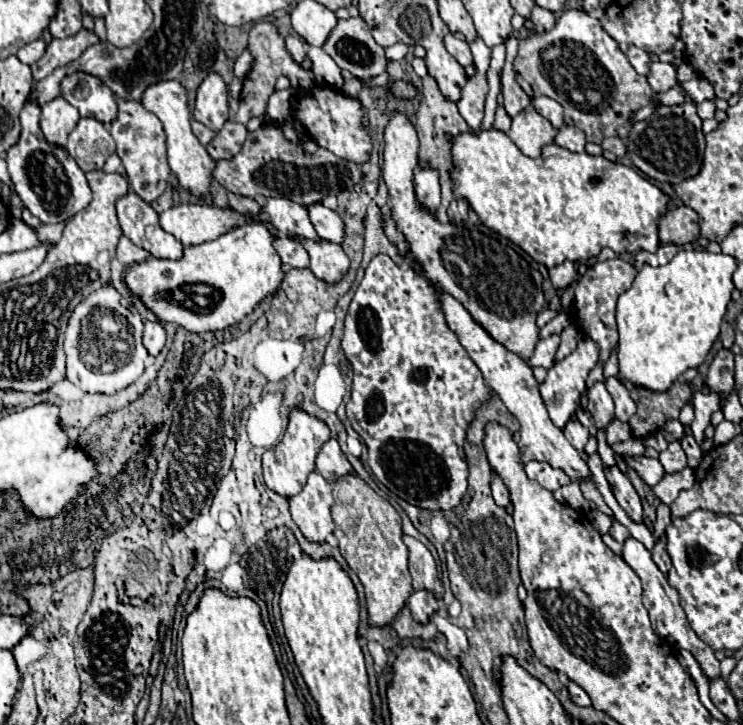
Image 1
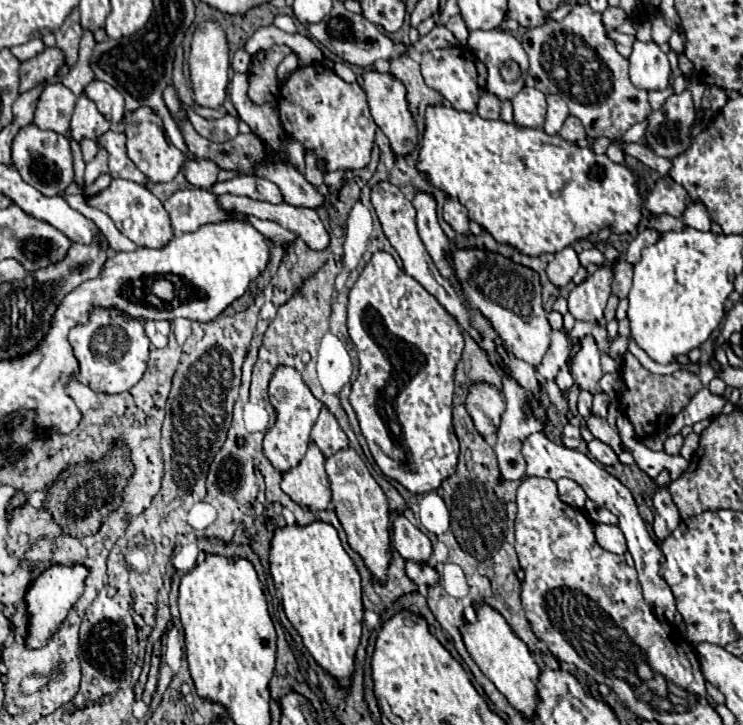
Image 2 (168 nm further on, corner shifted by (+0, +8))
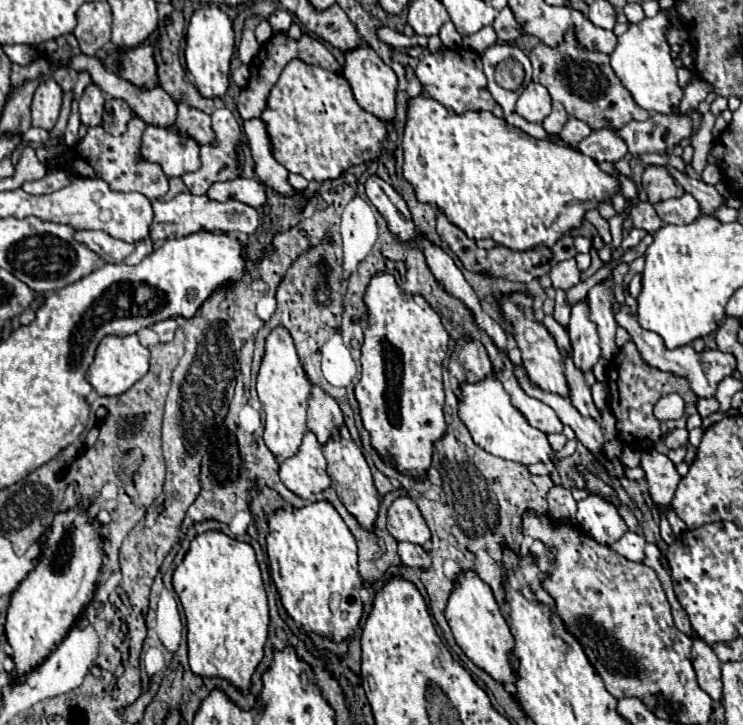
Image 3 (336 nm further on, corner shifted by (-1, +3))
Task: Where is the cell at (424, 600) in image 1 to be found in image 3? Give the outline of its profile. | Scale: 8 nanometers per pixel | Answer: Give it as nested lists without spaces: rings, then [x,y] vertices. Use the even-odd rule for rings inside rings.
[[[399,543],[399,557],[403,565],[407,567],[419,567],[419,569],[429,569],[431,567],[431,557],[429,553],[413,543]]]

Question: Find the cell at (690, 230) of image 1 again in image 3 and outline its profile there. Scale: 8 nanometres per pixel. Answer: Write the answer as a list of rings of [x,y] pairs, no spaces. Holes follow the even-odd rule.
[[[647,167],[643,173],[643,189],[647,193],[647,201],[655,205],[657,201],[667,201],[673,197],[681,197],[685,191],[675,183],[675,179],[663,167]]]

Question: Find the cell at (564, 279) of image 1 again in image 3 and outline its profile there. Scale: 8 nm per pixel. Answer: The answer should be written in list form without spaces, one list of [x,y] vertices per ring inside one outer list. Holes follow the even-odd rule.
[[[567,259],[567,261],[561,261],[557,263],[551,273],[549,273],[551,281],[553,281],[553,287],[555,289],[571,289],[573,285],[577,285],[581,281],[581,271],[577,269],[577,263],[575,259]]]

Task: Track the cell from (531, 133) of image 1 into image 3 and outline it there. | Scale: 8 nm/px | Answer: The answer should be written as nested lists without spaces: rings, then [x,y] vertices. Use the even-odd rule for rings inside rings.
[[[529,83],[519,97],[515,111],[531,123],[541,123],[551,113],[551,95],[549,95],[549,91],[543,85]]]

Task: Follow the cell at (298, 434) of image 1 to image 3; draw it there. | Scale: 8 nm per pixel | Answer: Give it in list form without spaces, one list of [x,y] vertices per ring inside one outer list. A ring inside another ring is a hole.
[[[277,327],[269,333],[267,345],[265,345],[265,357],[257,375],[257,393],[259,401],[265,409],[265,445],[269,451],[281,461],[293,457],[297,449],[301,447],[301,437],[307,433],[307,405],[309,405],[309,389],[311,383],[303,373],[303,367],[299,363],[295,345],[287,329]]]

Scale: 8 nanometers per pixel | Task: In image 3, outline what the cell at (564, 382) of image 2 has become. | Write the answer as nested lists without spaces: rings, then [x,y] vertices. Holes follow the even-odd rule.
[[[556,289],[553,316],[558,323],[560,323],[563,327],[568,328],[568,323],[570,320],[570,306],[568,305],[566,292],[561,289]]]

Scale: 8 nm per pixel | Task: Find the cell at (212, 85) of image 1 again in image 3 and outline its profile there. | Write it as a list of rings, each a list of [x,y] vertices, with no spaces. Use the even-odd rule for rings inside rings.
[[[217,7],[197,9],[187,27],[187,47],[185,47],[185,63],[187,71],[193,79],[193,85],[205,99],[223,97],[229,87],[229,63],[235,49],[235,35],[229,17]]]

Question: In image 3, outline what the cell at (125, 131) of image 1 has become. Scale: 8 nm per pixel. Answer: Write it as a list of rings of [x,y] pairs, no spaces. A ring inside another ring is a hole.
[[[147,127],[143,131],[141,159],[161,165],[169,179],[197,171],[201,165],[195,139],[183,139],[161,127]]]

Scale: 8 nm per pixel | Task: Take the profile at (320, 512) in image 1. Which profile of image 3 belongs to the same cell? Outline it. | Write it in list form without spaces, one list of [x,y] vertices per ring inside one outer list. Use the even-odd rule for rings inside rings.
[[[311,431],[305,433],[301,449],[295,457],[281,461],[281,481],[301,499],[315,499],[319,493],[329,489],[331,479],[327,475],[327,463],[321,451],[321,443]]]

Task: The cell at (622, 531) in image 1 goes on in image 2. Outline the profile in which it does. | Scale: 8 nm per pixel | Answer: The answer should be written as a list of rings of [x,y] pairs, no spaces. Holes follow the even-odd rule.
[[[596,508],[594,512],[588,514],[588,518],[594,522],[594,524],[618,524],[618,518],[608,512],[606,508]]]

